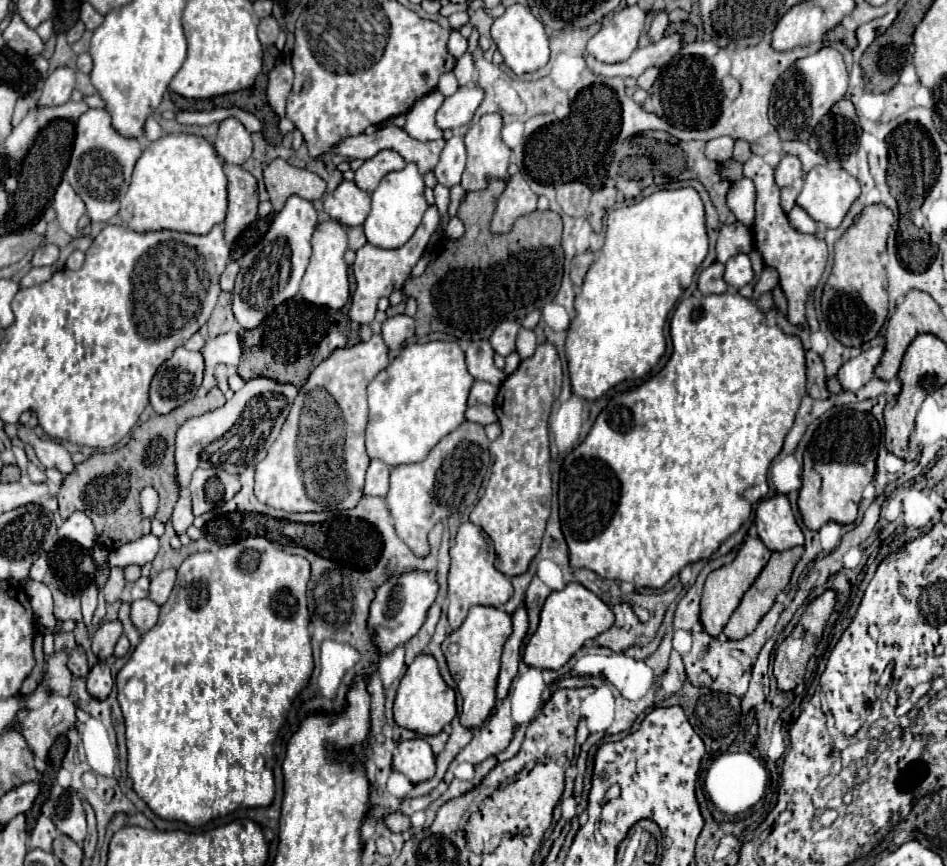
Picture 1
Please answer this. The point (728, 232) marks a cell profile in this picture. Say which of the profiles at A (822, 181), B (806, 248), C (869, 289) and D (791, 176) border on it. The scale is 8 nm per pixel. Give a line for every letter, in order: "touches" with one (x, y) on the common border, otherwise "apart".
A: apart
B: touches (752, 237)
C: apart
D: apart

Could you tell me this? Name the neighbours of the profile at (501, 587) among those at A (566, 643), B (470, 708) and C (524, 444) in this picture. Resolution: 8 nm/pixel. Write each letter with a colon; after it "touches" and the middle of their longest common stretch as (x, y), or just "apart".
A: apart
B: touches (469, 610)
C: touches (492, 547)

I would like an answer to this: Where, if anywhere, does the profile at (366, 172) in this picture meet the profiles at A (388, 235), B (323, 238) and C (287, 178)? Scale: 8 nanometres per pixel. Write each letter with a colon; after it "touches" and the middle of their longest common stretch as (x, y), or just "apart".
A: touches (385, 175)
B: apart
C: apart

